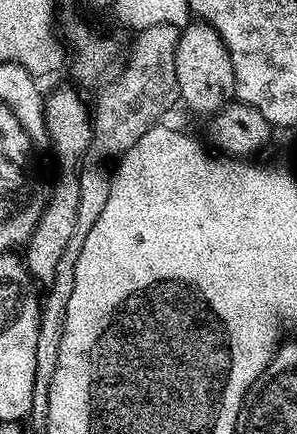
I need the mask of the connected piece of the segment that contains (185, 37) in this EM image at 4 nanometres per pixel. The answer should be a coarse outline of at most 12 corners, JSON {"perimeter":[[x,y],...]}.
{"perimeter":[[205,20],[181,27],[178,97],[213,116],[234,94],[232,60]]}

